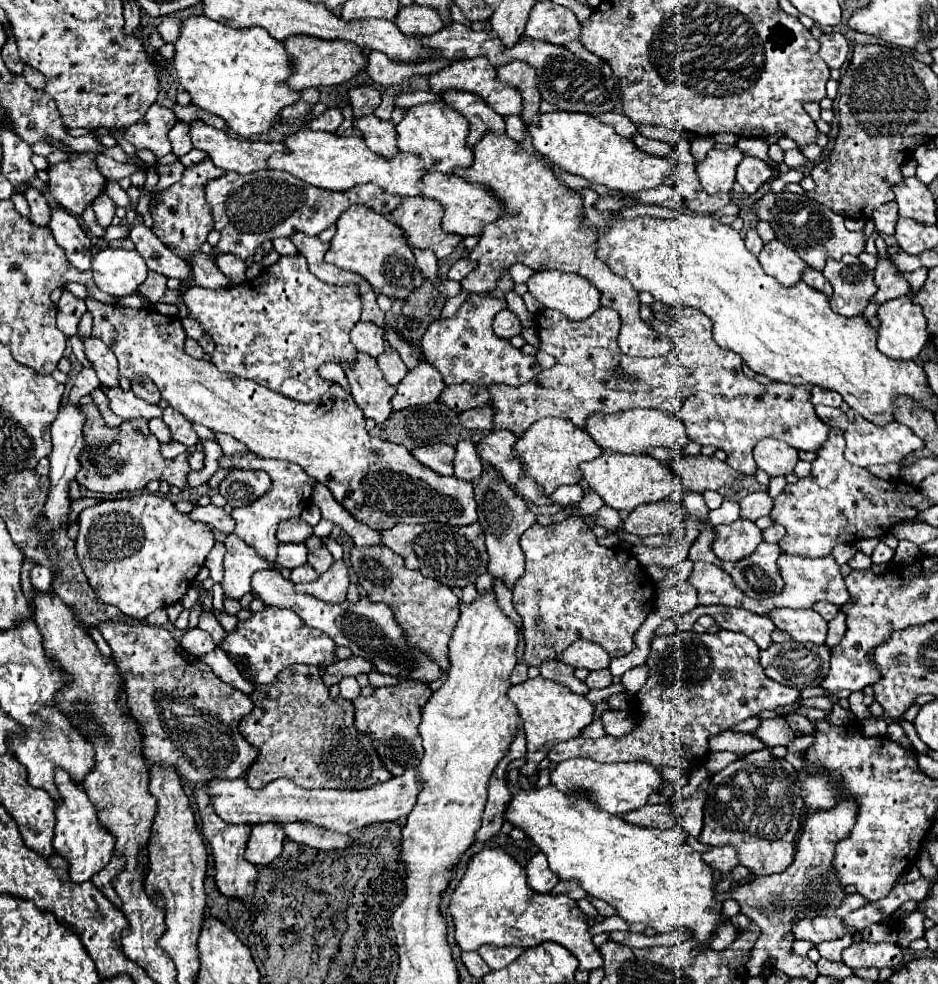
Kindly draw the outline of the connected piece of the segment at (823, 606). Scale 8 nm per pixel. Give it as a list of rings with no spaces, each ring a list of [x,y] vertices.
[[[819,601],[819,603],[815,603],[813,609],[815,609],[825,621],[831,621],[831,619],[839,613],[839,607],[837,607],[837,605],[831,605],[831,603],[827,603],[827,601]]]

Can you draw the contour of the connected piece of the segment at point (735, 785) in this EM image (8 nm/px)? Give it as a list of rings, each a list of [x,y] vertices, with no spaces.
[[[761,749],[737,759],[711,777],[699,841],[713,847],[731,845],[739,855],[739,865],[747,867],[755,877],[783,873],[793,863],[801,815],[799,771],[789,761],[773,757],[769,749]]]

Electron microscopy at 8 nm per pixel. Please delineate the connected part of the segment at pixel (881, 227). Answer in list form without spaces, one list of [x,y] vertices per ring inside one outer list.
[[[889,201],[885,205],[881,205],[879,209],[873,211],[871,215],[871,221],[875,223],[875,229],[879,233],[885,233],[885,235],[893,235],[895,233],[895,221],[897,221],[897,209],[895,209],[895,201]]]

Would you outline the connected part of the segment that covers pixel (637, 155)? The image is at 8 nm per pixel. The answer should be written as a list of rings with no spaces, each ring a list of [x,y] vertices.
[[[541,113],[539,123],[529,125],[529,133],[533,137],[533,147],[559,169],[585,177],[593,185],[605,185],[623,193],[637,193],[661,185],[677,163],[675,159],[639,151],[631,139],[617,135],[611,125],[605,125],[597,117],[585,113]]]

